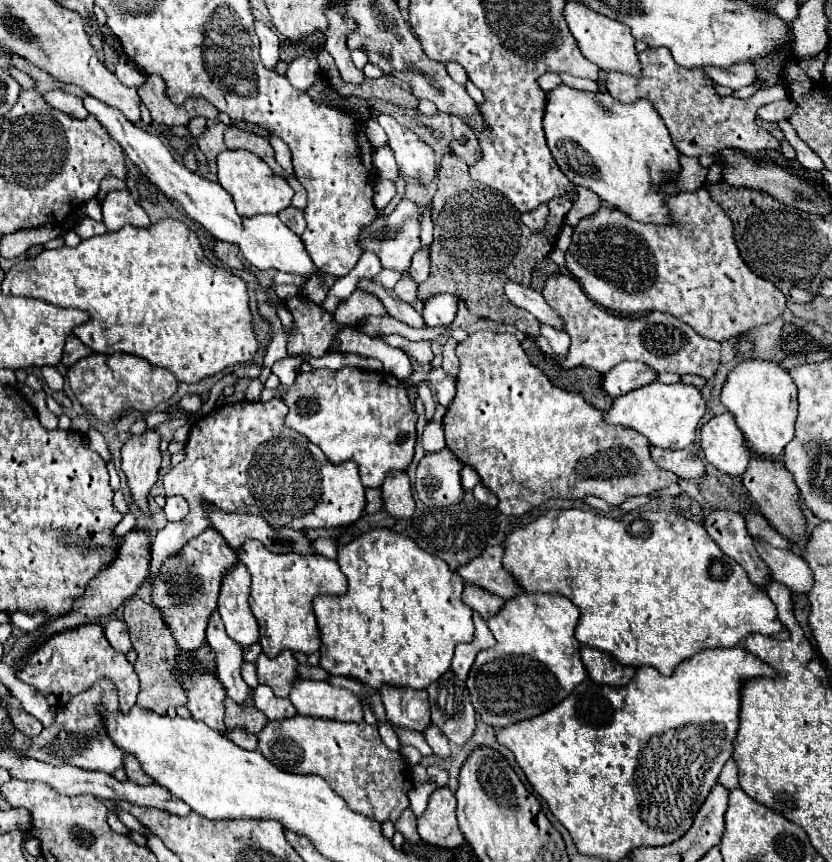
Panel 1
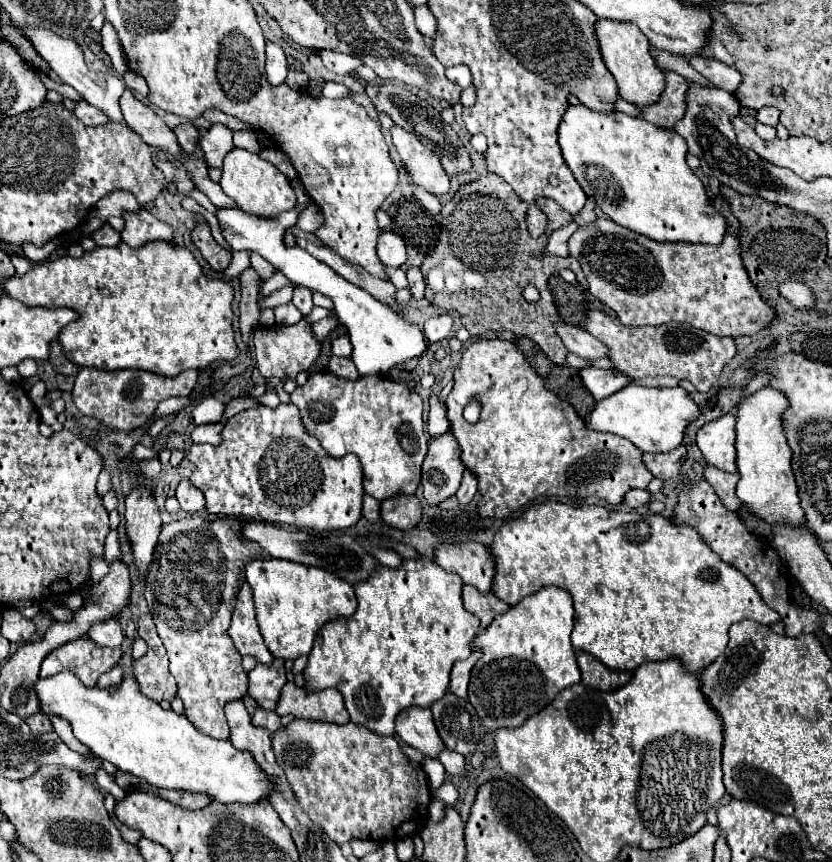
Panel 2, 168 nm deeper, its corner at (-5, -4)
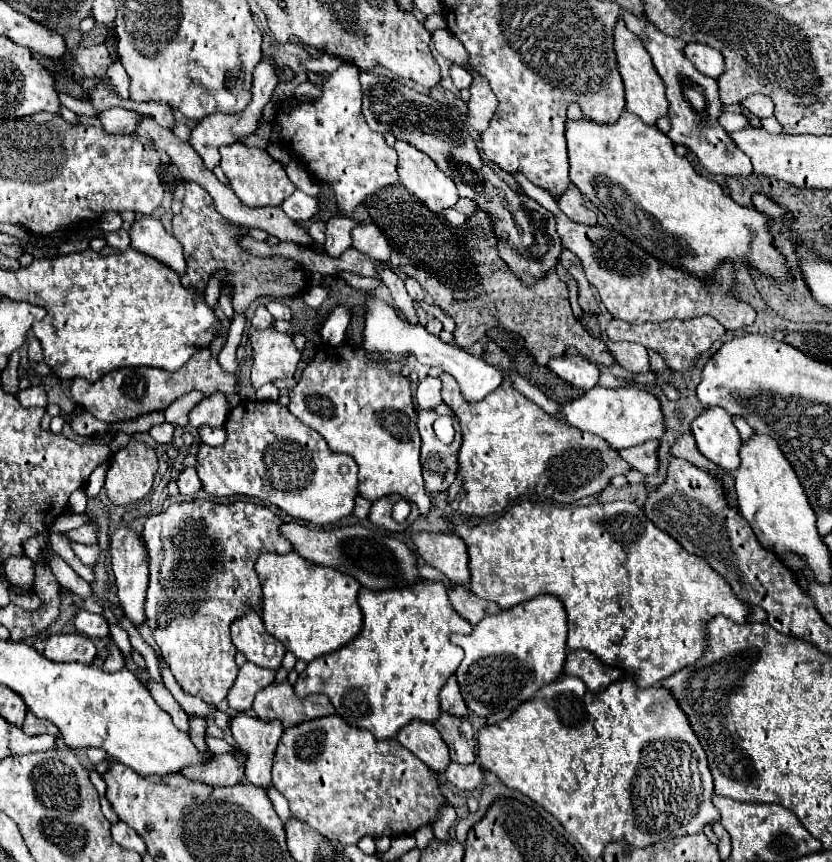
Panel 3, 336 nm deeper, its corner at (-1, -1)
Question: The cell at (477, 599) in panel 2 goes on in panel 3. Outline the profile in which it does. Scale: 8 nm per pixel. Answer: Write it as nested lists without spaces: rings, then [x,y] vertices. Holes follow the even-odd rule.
[[[455,584],[453,588],[449,588],[449,600],[451,600],[453,608],[457,610],[457,614],[463,616],[465,620],[469,620],[473,626],[479,624],[479,620],[483,616],[501,612],[501,608],[495,602],[477,598],[477,594],[473,594],[469,588],[465,588],[461,584]]]

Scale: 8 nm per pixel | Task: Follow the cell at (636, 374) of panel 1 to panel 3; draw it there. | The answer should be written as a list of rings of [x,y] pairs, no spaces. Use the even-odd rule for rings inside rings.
[[[565,354],[561,358],[553,358],[553,362],[549,362],[549,368],[557,376],[561,376],[563,380],[581,390],[591,390],[599,384],[601,374],[599,366],[577,354]]]

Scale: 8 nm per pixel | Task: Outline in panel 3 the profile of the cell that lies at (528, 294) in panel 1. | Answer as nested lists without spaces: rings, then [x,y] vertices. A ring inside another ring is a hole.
[[[605,340],[605,346],[615,360],[615,364],[623,366],[629,372],[649,372],[649,354],[641,344],[633,342],[611,342]]]

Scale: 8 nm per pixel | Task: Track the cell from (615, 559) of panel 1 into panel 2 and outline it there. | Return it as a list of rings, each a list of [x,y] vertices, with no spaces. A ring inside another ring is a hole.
[[[555,501],[537,503],[513,521],[501,525],[493,545],[489,545],[489,553],[493,553],[495,561],[493,595],[513,607],[523,597],[547,585],[569,591],[575,603],[573,647],[591,653],[609,669],[617,671],[633,671],[645,661],[675,657],[685,671],[699,673],[725,651],[727,631],[733,623],[751,619],[761,625],[771,625],[779,621],[779,613],[763,603],[757,589],[741,571],[723,563],[693,529],[673,525],[657,513],[645,515],[595,505],[571,507]]]

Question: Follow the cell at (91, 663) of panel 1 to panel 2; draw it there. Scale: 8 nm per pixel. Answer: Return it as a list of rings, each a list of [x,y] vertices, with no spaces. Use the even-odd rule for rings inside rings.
[[[79,637],[75,641],[69,641],[55,651],[51,651],[41,665],[39,677],[51,677],[55,673],[61,673],[65,669],[73,671],[87,687],[93,687],[105,671],[115,667],[121,659],[121,649],[109,649],[99,647],[95,641],[87,637]]]

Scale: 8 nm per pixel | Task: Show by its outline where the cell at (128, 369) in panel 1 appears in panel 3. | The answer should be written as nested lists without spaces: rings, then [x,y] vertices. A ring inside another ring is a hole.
[[[205,348],[205,350],[197,350],[197,354],[193,354],[189,362],[185,362],[185,366],[181,366],[175,372],[167,372],[159,368],[119,368],[105,374],[97,382],[87,382],[85,378],[73,378],[71,396],[81,408],[85,408],[95,418],[103,422],[119,422],[119,420],[137,418],[153,410],[165,410],[173,400],[177,400],[179,396],[191,390],[201,390],[205,392],[205,396],[211,396],[215,390],[219,390],[227,396],[229,406],[233,408],[239,402],[239,396],[235,392],[235,382],[237,382],[235,376],[225,374],[219,368],[217,358],[213,358],[209,348]]]

